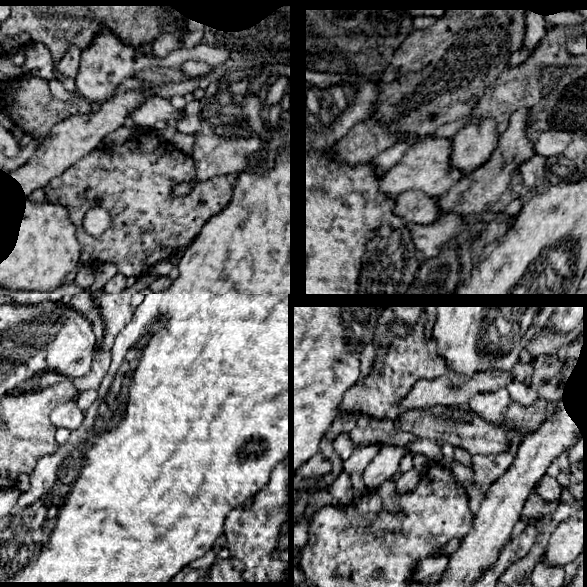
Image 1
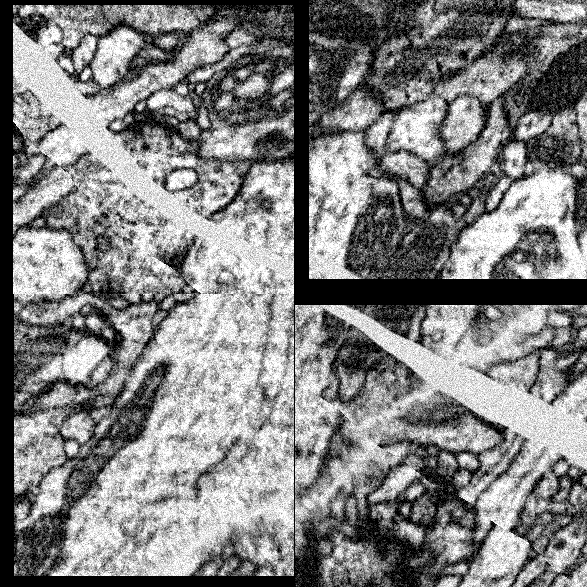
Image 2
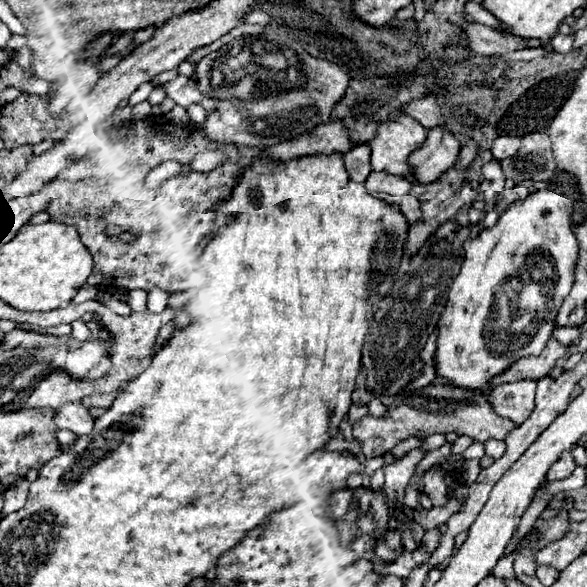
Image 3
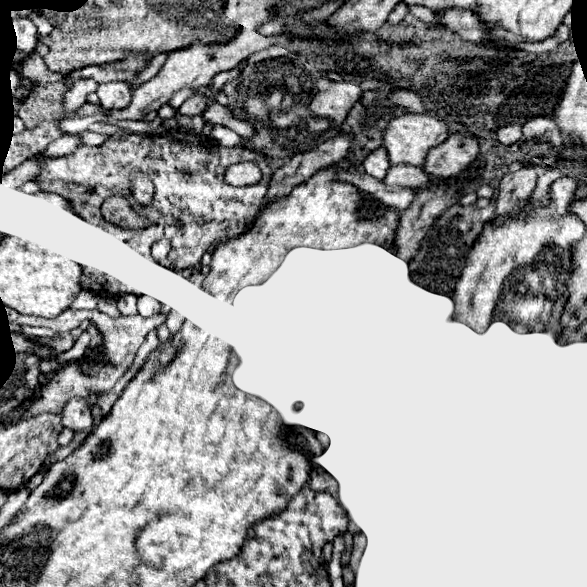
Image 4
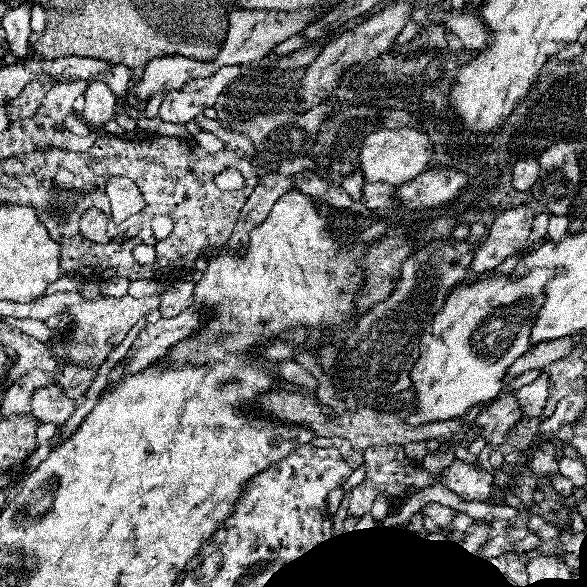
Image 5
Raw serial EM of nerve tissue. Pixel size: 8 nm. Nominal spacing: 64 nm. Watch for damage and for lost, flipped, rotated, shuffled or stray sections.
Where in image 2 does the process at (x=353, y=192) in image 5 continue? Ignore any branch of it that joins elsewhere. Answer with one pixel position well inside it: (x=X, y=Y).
(x=376, y=133)

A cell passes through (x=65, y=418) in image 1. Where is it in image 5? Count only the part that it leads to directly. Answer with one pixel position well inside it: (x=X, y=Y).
(x=51, y=403)

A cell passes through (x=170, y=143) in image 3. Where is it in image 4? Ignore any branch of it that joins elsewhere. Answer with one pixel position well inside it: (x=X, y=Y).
(x=195, y=209)

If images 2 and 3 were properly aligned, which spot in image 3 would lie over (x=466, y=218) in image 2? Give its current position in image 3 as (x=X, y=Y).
(x=470, y=230)

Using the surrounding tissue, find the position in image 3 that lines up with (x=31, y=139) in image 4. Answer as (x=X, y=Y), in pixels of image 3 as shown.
(x=7, y=161)

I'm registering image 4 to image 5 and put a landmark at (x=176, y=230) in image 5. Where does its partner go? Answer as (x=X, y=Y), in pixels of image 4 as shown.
(x=190, y=228)

